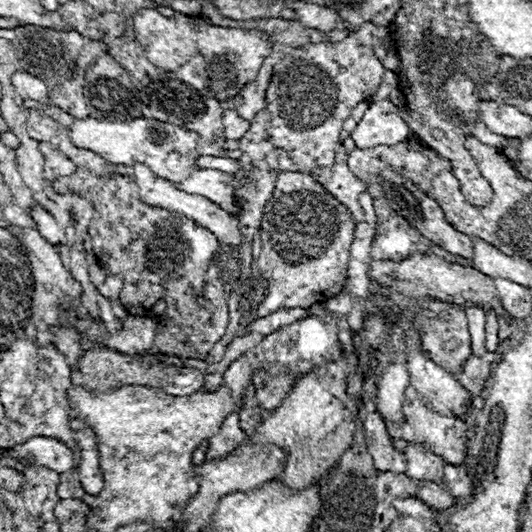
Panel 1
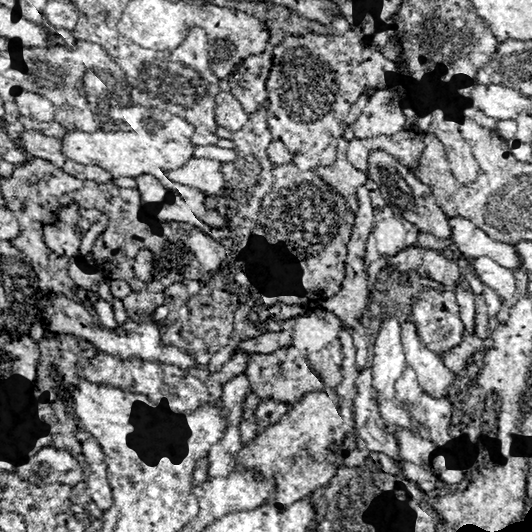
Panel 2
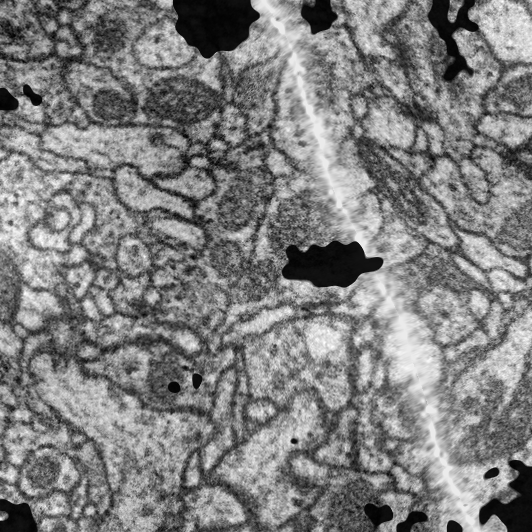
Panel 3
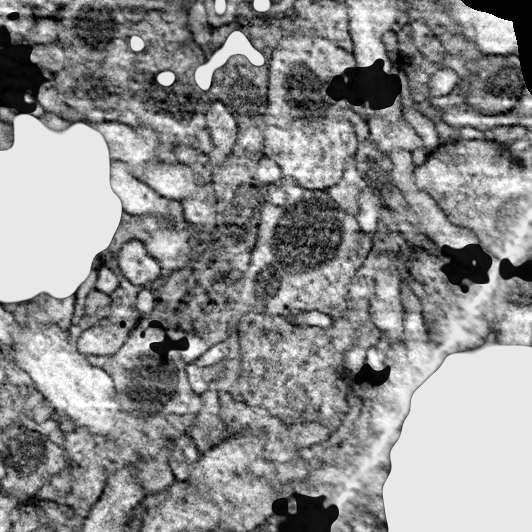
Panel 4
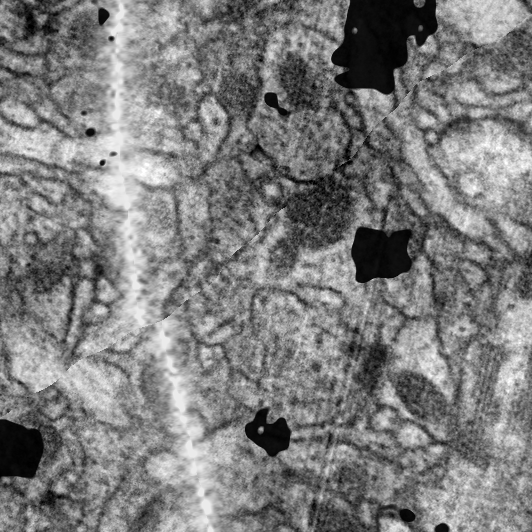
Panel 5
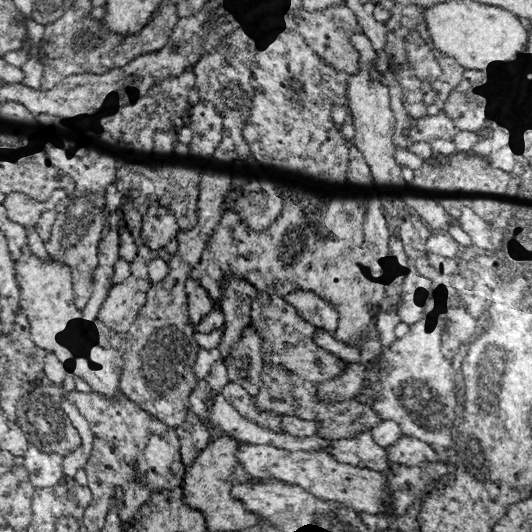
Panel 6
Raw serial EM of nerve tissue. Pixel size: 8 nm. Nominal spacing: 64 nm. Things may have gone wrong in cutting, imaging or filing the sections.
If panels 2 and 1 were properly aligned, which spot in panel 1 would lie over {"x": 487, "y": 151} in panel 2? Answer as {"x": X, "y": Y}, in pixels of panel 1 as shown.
{"x": 495, "y": 170}

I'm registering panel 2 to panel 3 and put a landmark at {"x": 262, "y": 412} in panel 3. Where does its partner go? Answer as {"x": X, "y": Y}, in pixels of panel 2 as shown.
{"x": 267, "y": 415}

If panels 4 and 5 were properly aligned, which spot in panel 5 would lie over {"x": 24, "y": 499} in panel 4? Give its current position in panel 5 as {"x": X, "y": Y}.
{"x": 39, "y": 495}

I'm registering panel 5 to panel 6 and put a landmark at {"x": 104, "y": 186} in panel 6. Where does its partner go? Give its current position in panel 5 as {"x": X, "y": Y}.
{"x": 79, "y": 232}

